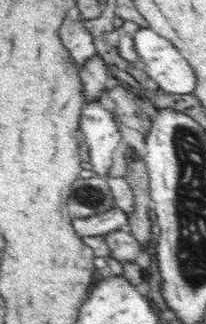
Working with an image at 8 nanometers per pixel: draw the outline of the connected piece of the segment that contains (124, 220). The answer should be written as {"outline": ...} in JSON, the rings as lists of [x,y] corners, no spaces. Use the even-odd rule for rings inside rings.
{"outline":[[[112,206],[110,209],[88,217],[73,218],[74,231],[80,237],[96,237],[116,231],[129,223],[129,217],[122,209]]]}

